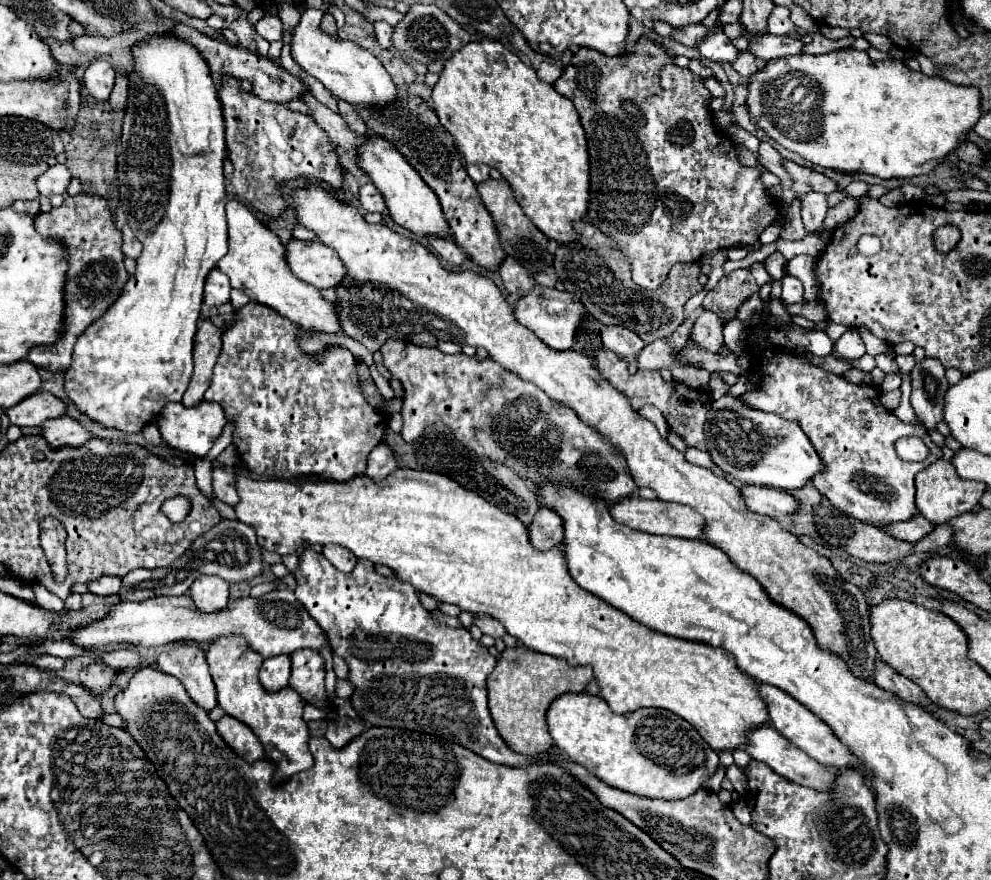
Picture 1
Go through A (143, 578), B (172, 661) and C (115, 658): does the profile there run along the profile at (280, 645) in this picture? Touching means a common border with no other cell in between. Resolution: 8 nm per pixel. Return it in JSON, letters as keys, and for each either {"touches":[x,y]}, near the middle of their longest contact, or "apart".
{"A":{"touches":[153,597]},"B":{"touches":[173,644]},"C":{"touches":[129,646]}}

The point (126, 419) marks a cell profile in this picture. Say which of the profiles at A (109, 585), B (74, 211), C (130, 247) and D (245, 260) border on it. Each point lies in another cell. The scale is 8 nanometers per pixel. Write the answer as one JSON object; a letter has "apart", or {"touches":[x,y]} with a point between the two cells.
{"A":"apart","B":{"touches":[95,321]},"C":{"touches":[137,239]},"D":{"touches":[226,233]}}

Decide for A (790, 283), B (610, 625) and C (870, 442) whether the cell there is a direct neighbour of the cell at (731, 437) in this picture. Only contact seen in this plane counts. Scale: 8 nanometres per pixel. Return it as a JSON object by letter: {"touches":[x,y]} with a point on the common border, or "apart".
{"A":"apart","B":"apart","C":{"touches":[799,425]}}

